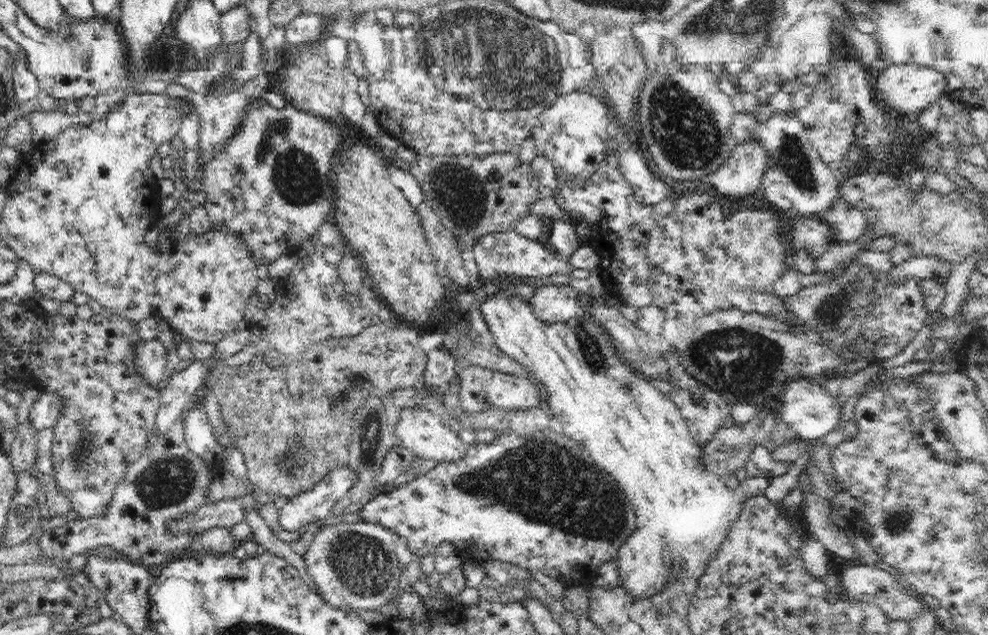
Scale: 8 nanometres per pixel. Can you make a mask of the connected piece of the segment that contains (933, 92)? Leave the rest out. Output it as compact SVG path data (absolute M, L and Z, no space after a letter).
M899 60L897 63L888 64L886 74L882 82L874 83L875 94L878 100L886 98L888 104L894 104L896 108L904 112L921 113L932 106L934 102L948 103L948 77L941 70L922 64Z

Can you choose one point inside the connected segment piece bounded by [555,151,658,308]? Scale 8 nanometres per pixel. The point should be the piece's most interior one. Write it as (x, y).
(619, 231)

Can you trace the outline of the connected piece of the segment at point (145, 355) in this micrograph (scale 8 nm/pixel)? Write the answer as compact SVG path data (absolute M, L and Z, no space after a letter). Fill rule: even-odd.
M149 339L142 350L139 350L138 367L142 375L156 387L166 377L164 366L167 362L167 346L158 339Z

